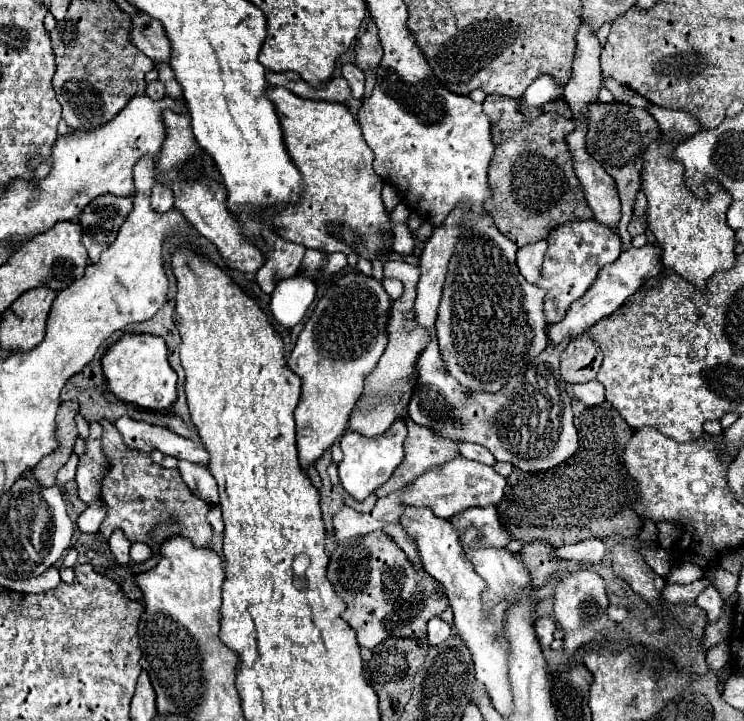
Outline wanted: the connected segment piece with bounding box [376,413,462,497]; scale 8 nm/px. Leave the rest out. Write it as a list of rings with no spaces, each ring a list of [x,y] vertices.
[[[402,413],[400,419],[404,419],[406,429],[408,429],[408,435],[406,435],[406,441],[404,441],[404,453],[406,453],[406,455],[404,455],[404,461],[394,469],[392,477],[390,477],[382,487],[376,489],[376,495],[378,495],[378,497],[386,497],[386,495],[390,495],[390,493],[394,493],[394,491],[410,489],[412,483],[414,483],[420,475],[424,475],[426,471],[430,471],[432,467],[442,467],[442,465],[448,463],[450,459],[462,457],[462,453],[460,453],[460,449],[458,449],[458,441],[448,439],[448,437],[442,437],[442,435],[436,435],[430,427],[420,427],[418,423],[414,423],[414,421],[410,419],[408,413]]]

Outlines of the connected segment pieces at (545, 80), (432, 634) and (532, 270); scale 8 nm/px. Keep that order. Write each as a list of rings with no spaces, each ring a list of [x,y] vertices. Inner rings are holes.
[[[542,75],[538,77],[526,91],[524,91],[524,105],[528,107],[544,107],[550,101],[556,101],[564,95],[564,87],[556,85],[556,81],[552,81],[552,75]]]
[[[440,617],[430,619],[430,623],[428,623],[428,643],[440,645],[448,639],[450,639],[450,625],[446,625]]]
[[[546,241],[528,243],[526,247],[518,249],[518,267],[520,273],[528,279],[528,283],[536,283],[542,271],[542,257],[546,253]]]

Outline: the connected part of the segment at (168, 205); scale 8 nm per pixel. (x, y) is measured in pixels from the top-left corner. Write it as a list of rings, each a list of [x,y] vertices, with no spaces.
[[[154,185],[152,189],[152,209],[154,211],[170,211],[174,207],[174,193],[168,185]]]

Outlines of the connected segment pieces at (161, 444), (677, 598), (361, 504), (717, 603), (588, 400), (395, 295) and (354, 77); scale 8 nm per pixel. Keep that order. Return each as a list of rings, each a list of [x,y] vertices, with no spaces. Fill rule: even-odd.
[[[120,417],[114,425],[118,427],[118,431],[128,447],[142,449],[146,453],[152,453],[154,449],[158,449],[176,459],[208,463],[208,453],[202,445],[196,445],[194,441],[190,441],[182,435],[176,435],[168,427],[150,425],[146,421],[136,421],[130,417]]]
[[[698,579],[690,585],[676,585],[676,583],[666,583],[666,587],[662,589],[662,599],[670,605],[680,605],[686,601],[692,601],[706,585],[710,585],[708,579]]]
[[[372,493],[372,495],[368,495],[364,501],[354,501],[354,499],[350,499],[350,495],[344,495],[344,501],[346,501],[346,505],[350,505],[352,509],[356,509],[356,511],[360,511],[360,513],[368,513],[368,511],[374,509],[378,497]]]
[[[712,585],[706,587],[706,589],[694,599],[694,603],[706,611],[708,621],[714,621],[714,619],[718,619],[718,615],[722,615],[722,605],[724,605],[724,601],[722,601],[718,589],[712,587]]]
[[[598,381],[582,383],[582,385],[572,385],[572,395],[576,399],[580,399],[588,407],[594,407],[594,405],[604,403],[604,387]]]
[[[382,279],[382,283],[384,283],[384,289],[386,289],[386,293],[390,295],[390,299],[392,299],[392,301],[396,301],[396,299],[400,299],[400,297],[402,297],[402,293],[404,293],[402,283],[392,281],[392,279]]]
[[[344,63],[340,71],[342,71],[342,77],[350,85],[352,97],[354,99],[362,99],[362,95],[364,95],[364,73],[356,65],[352,65],[352,63]]]

